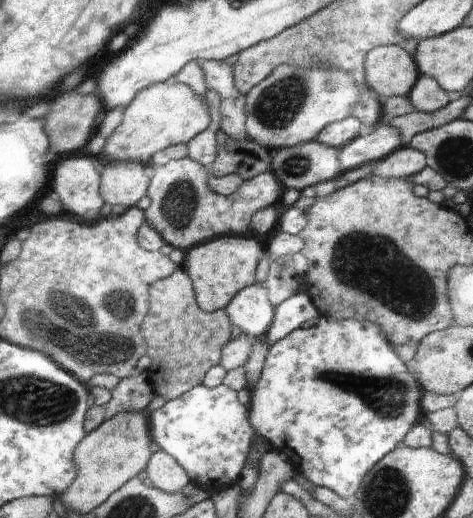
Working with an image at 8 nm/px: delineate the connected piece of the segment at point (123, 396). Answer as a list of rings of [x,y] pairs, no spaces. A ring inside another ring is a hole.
[[[147,371],[120,379],[113,388],[109,402],[104,406],[105,418],[111,418],[125,411],[147,411],[149,403],[156,396]]]

